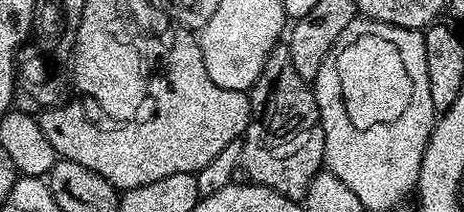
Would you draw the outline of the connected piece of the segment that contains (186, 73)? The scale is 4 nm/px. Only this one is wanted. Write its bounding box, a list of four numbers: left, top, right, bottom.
[37,20,252,190]

